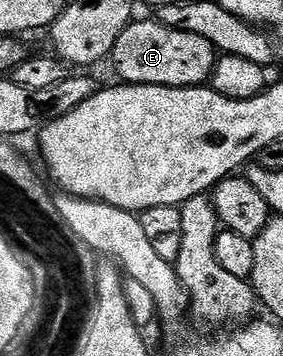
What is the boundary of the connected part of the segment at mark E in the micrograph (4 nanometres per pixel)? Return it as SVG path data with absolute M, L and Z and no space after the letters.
M158 20L139 21L132 21L125 32L117 36L117 44L110 56L110 61L115 62L120 83L152 88L182 88L210 83L217 51L213 44L209 44L209 40L205 40L205 36L193 36L193 32L169 28Z

